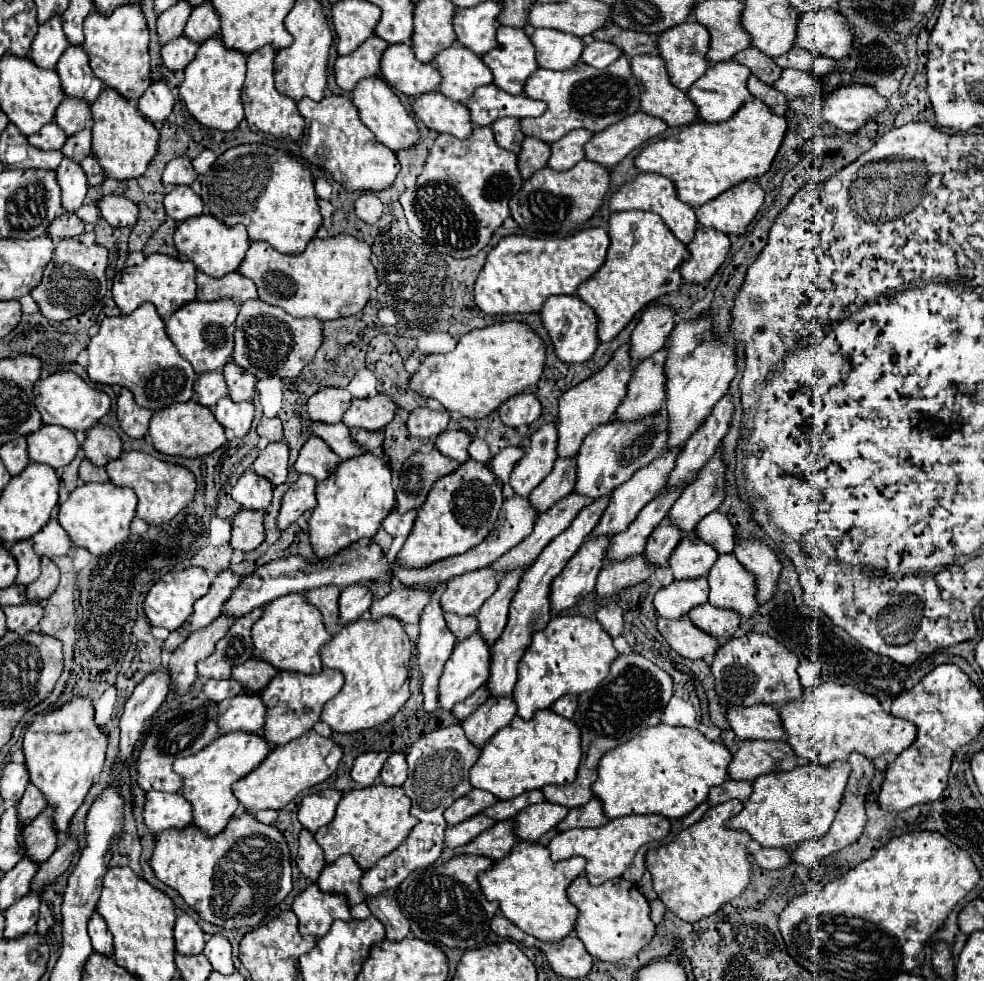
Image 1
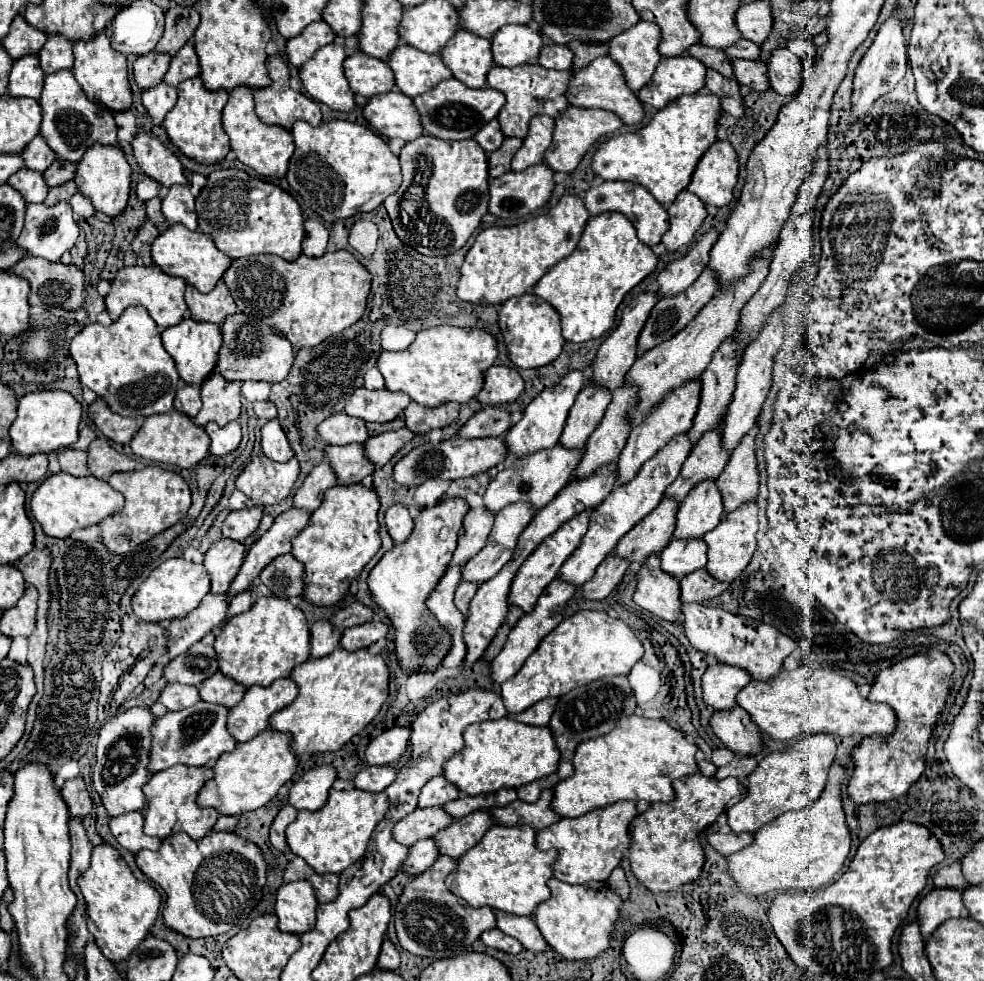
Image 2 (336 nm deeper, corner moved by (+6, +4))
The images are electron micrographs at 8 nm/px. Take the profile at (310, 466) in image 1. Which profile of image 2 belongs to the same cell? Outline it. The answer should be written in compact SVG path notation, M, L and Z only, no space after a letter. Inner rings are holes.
M351 443L347 447L325 447L325 459L343 485L359 483L363 477L373 473L373 465L363 457L363 447Z

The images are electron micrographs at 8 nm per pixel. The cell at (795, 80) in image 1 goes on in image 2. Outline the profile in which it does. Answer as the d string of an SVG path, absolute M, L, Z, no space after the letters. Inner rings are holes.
M735 59L733 61L733 71L735 71L735 79L739 81L739 85L745 85L747 89L765 91L769 87L767 65L763 61Z

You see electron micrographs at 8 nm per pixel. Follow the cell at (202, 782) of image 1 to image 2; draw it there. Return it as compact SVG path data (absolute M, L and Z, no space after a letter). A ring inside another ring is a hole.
M175 765L165 771L157 771L151 775L149 783L145 785L143 793L147 797L147 805L143 807L143 817L145 817L145 833L155 835L159 839L171 837L179 831L187 833L191 839L203 839L213 825L219 819L219 813L211 807L199 807L197 805L197 795L201 787L213 777L211 767L189 767L189 765Z

